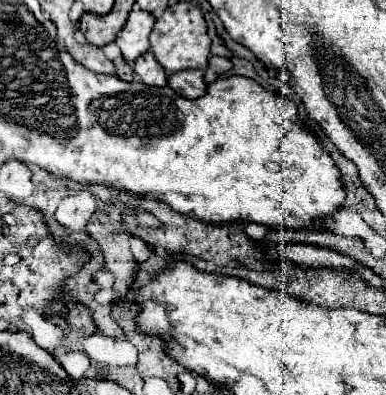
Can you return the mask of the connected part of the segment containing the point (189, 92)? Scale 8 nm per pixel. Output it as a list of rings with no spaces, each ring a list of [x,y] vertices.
[[[180,70],[168,76],[168,84],[184,98],[200,98],[206,94],[206,82],[202,70]]]

